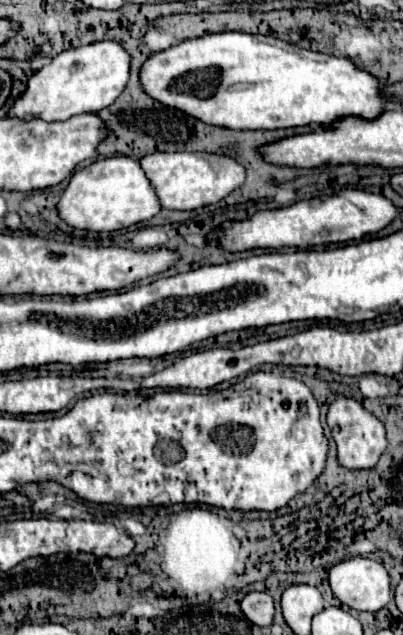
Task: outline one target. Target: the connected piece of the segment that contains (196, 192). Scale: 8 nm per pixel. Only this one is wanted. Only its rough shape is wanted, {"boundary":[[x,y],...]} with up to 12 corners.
{"boundary":[[156,152],[138,164],[170,210],[214,204],[244,184],[218,154]]}

